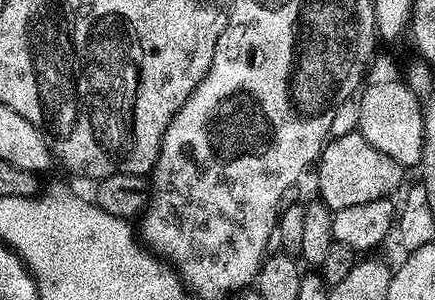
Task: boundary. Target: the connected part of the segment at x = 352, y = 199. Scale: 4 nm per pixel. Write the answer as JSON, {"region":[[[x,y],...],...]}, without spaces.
{"region":[[[359,130],[329,138],[325,142],[324,150],[320,152],[315,171],[316,183],[320,186],[319,202],[325,203],[333,213],[347,209],[349,205],[363,205],[365,201],[395,196],[395,191],[401,190],[400,182],[406,175],[405,168],[386,157],[386,153],[378,153],[378,149],[374,149],[374,145],[370,145],[370,141],[366,141]]]}

